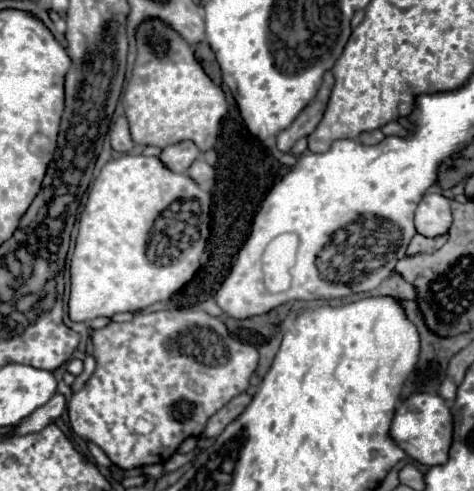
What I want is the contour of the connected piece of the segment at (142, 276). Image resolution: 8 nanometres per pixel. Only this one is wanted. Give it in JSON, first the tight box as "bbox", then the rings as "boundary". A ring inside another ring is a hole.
{"bbox":[69,155,209,321],"boundary":[[[123,155],[111,159],[97,175],[89,189],[87,205],[79,219],[79,235],[75,241],[75,251],[71,259],[71,299],[69,317],[71,321],[93,321],[97,317],[111,317],[121,311],[141,311],[157,301],[169,299],[179,291],[199,269],[199,257],[205,249],[209,237],[209,193],[199,185],[191,183],[187,175],[179,175],[163,167],[157,157],[145,155]],[[173,201],[187,201],[187,219],[181,221],[169,205]]]}

